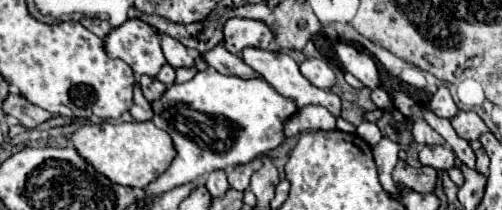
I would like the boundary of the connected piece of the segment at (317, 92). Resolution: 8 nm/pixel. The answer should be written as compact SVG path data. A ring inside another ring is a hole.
M248 46L248 48L242 50L242 60L244 60L250 68L254 68L272 88L276 88L276 92L280 92L282 96L288 96L290 100L294 100L298 108L304 108L304 106L308 106L308 104L320 104L320 106L324 106L326 110L330 110L336 118L339 116L339 122L336 124L337 130L352 134L355 133L356 127L340 116L340 98L338 98L334 92L330 92L330 90L320 90L320 88L312 86L312 84L300 74L298 64L296 64L288 54L284 54L284 52L270 52L270 50L262 50L262 48L252 48L252 46Z

